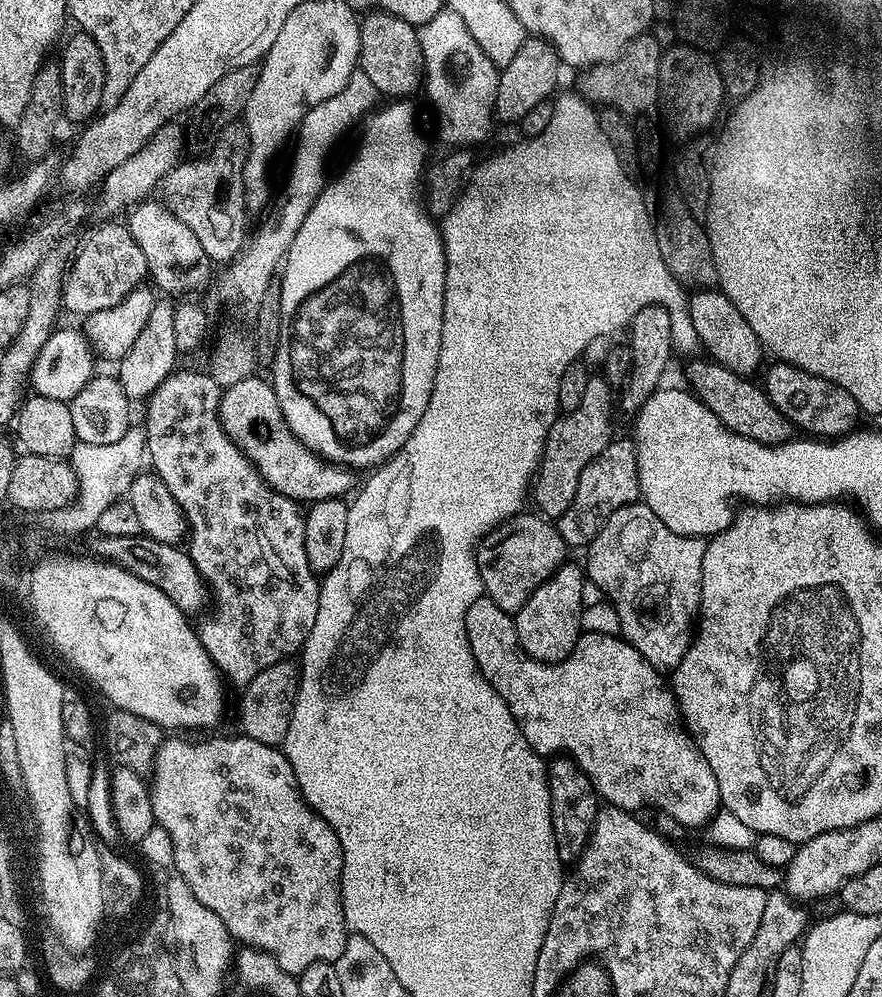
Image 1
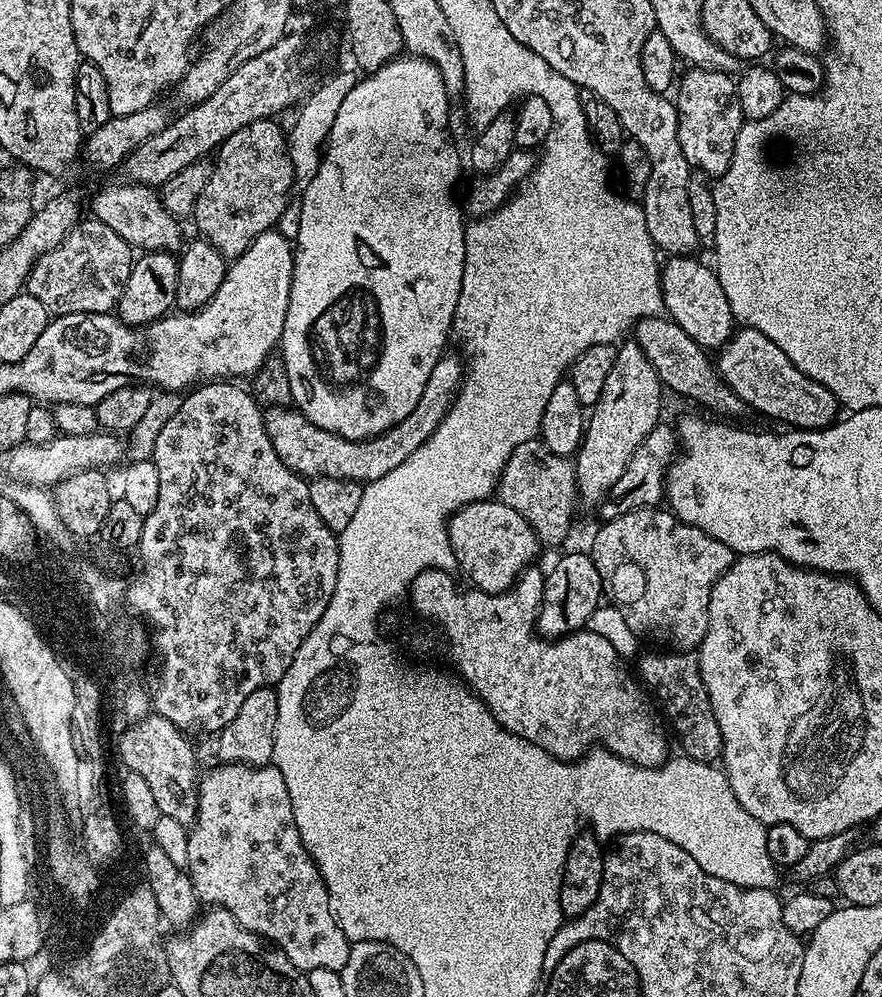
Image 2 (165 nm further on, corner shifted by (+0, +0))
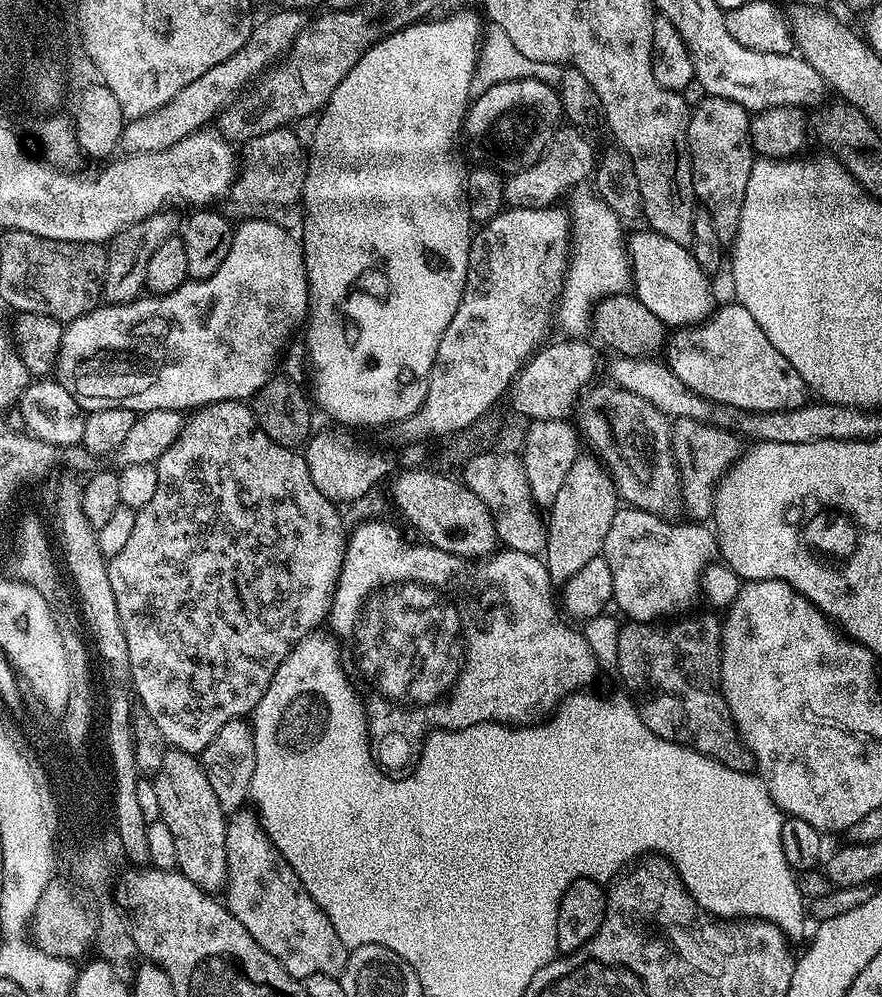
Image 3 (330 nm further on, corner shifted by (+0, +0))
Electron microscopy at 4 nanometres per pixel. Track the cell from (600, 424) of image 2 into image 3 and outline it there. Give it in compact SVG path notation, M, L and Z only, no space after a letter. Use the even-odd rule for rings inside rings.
M577 458L570 466L570 474L562 481L558 498L554 498L546 512L548 537L542 559L553 585L560 586L574 578L590 558L603 553L606 534L610 534L610 522L614 522L617 511L616 487L612 485L608 469L594 458Z

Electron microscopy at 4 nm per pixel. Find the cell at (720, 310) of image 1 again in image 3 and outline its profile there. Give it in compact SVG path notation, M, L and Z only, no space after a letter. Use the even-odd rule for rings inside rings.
M651 230L636 232L627 237L626 251L630 261L630 284L634 294L665 326L691 326L708 319L713 311L709 273L698 266L691 251L670 238Z

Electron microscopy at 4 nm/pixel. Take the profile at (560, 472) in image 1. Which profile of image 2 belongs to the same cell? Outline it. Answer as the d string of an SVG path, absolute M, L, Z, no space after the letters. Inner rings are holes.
M539 438L522 442L522 446L510 454L502 470L498 498L530 522L541 545L560 544L572 528L572 511L578 505L575 463L569 457L554 454Z

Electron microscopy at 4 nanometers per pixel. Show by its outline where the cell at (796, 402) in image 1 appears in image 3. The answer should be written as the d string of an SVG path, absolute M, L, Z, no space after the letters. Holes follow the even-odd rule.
M729 302L725 308L717 307L708 319L699 324L681 327L667 337L666 363L670 370L686 382L694 394L712 401L713 405L725 408L741 408L747 412L777 412L778 410L794 410L800 408L810 396L808 387L802 382L798 370L774 350L774 345L766 334L762 334L762 326L754 322L750 310L740 304Z

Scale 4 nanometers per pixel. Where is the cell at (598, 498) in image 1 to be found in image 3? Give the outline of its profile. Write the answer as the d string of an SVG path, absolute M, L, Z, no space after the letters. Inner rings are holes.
M679 418L672 425L672 444L676 449L677 463L682 469L682 486L688 510L697 521L704 522L713 515L716 488L731 471L732 465L740 460L741 437L733 429L715 422Z

